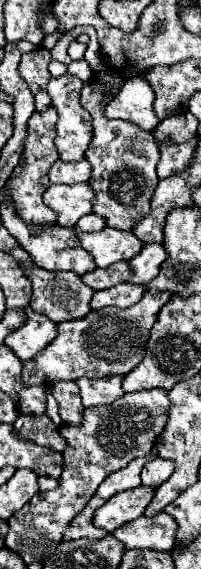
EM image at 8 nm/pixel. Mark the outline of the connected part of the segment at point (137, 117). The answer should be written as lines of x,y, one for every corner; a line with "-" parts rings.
144,76
126,78
122,90
104,108
104,116
132,122
150,132
158,124
158,116
154,112
154,90
148,80

